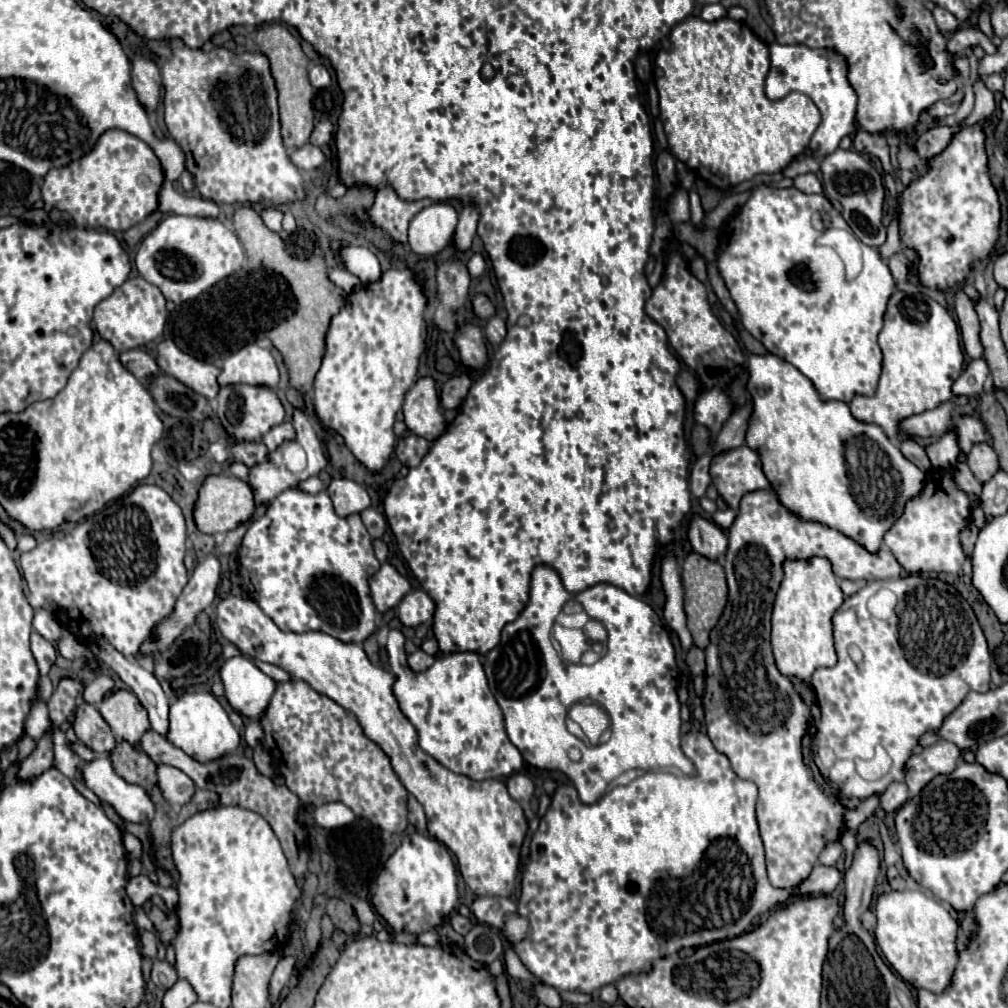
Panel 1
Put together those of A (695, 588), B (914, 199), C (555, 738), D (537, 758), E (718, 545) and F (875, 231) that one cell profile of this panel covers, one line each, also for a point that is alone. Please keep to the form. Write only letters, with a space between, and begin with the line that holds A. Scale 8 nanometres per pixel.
A
B
C D
E
F

